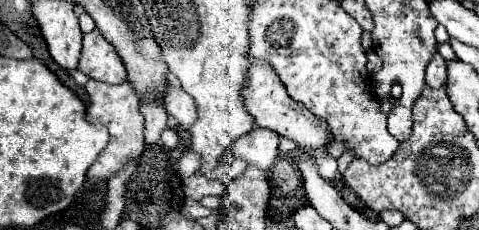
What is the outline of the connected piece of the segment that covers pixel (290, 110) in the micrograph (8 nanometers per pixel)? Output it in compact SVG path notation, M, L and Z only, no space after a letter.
M251 62L249 74L251 74L251 80L243 92L243 98L245 98L247 110L251 112L251 116L255 118L255 124L259 128L273 130L273 132L293 140L301 148L325 148L327 146L327 142L331 140L329 124L323 118L313 116L309 110L305 110L305 106L301 106L293 98L289 98L285 86L281 84L275 70L267 62Z

